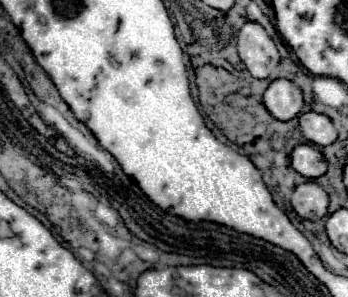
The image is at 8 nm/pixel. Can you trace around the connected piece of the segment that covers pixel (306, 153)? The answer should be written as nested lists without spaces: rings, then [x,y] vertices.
[[[298,145],[292,151],[290,161],[292,161],[292,167],[308,179],[316,179],[328,171],[328,163],[326,163],[324,155],[318,149],[314,149],[312,145]]]

